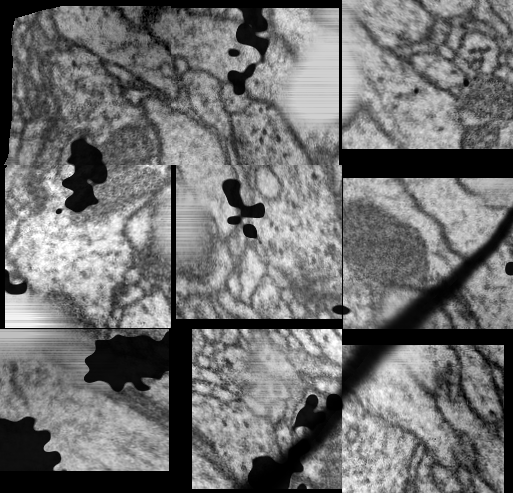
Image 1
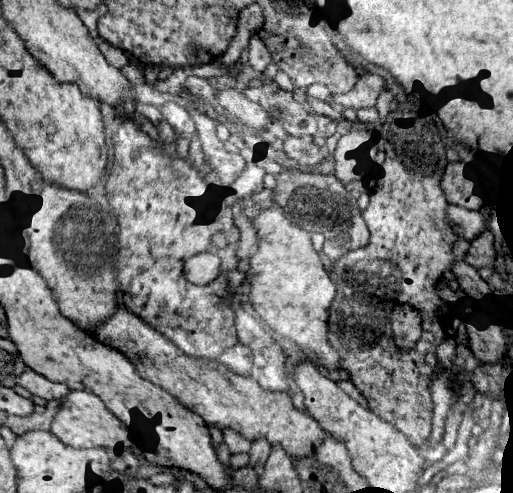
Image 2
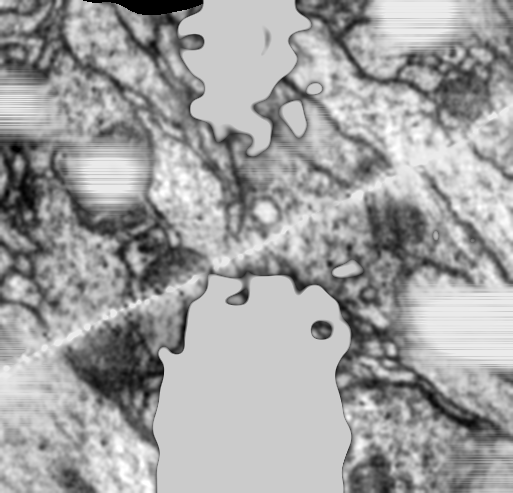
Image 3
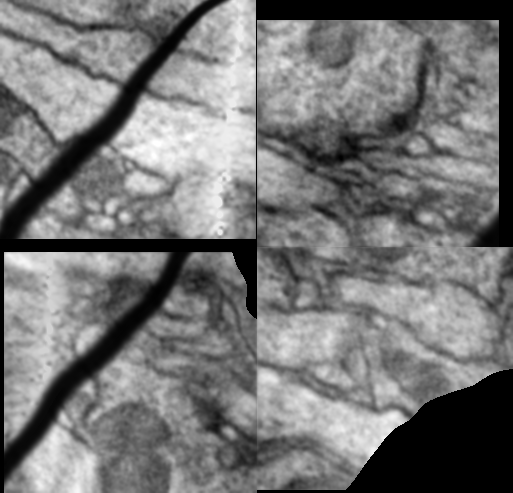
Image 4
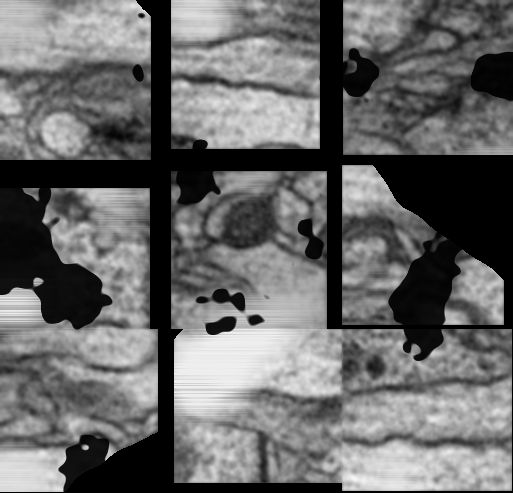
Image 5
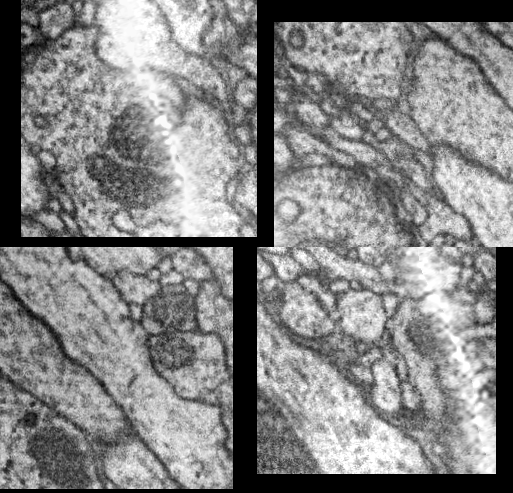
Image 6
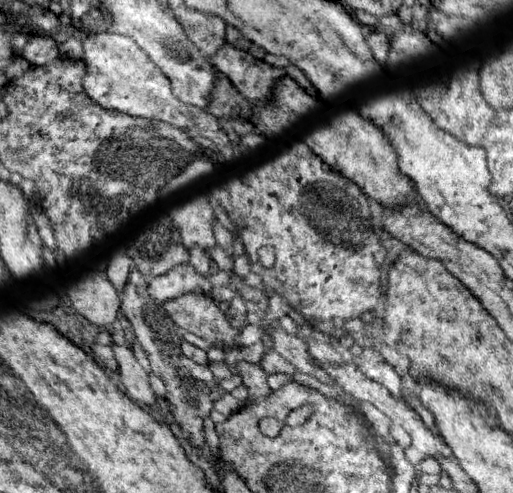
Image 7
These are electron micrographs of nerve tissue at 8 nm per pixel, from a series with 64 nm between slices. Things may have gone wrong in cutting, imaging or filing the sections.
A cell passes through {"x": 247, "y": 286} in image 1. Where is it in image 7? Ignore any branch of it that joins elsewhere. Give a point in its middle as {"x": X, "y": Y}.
{"x": 178, "y": 282}

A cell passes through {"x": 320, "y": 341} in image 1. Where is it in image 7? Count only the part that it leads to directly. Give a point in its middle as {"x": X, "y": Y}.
{"x": 323, "y": 353}

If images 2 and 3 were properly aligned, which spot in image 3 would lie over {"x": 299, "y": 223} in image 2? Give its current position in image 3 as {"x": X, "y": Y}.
{"x": 194, "y": 252}

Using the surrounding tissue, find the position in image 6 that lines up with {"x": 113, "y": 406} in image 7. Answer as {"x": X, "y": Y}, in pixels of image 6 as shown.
{"x": 365, "y": 427}

